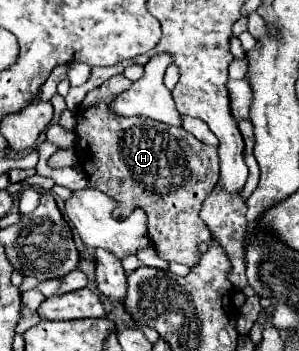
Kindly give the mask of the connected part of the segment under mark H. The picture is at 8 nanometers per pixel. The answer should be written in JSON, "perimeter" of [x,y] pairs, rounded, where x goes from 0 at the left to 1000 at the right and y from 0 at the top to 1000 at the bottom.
{"perimeter":[[[381,214],[361,231],[348,231],[334,248],[308,254],[281,288],[268,293],[254,316],[254,413],[247,430],[261,442],[261,459],[294,499],[294,533],[334,538],[341,550],[395,567],[388,613],[418,618],[418,584],[462,584],[495,613],[495,670],[508,675],[508,692],[528,715],[528,726],[548,744],[589,744],[615,749],[629,761],[656,755],[662,698],[696,692],[709,681],[696,647],[662,618],[676,578],[689,573],[696,550],[709,550],[736,481],[729,481],[729,425],[709,413],[682,413],[649,385],[622,379],[609,362],[548,356],[535,345],[495,339],[495,333],[395,333],[361,316],[361,293],[415,259],[415,248],[435,248],[441,231],[415,214]]]}

